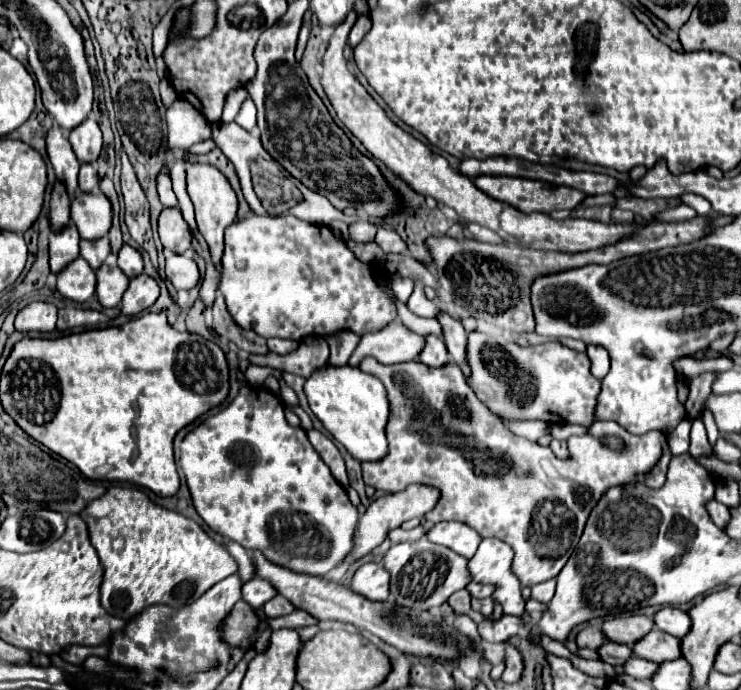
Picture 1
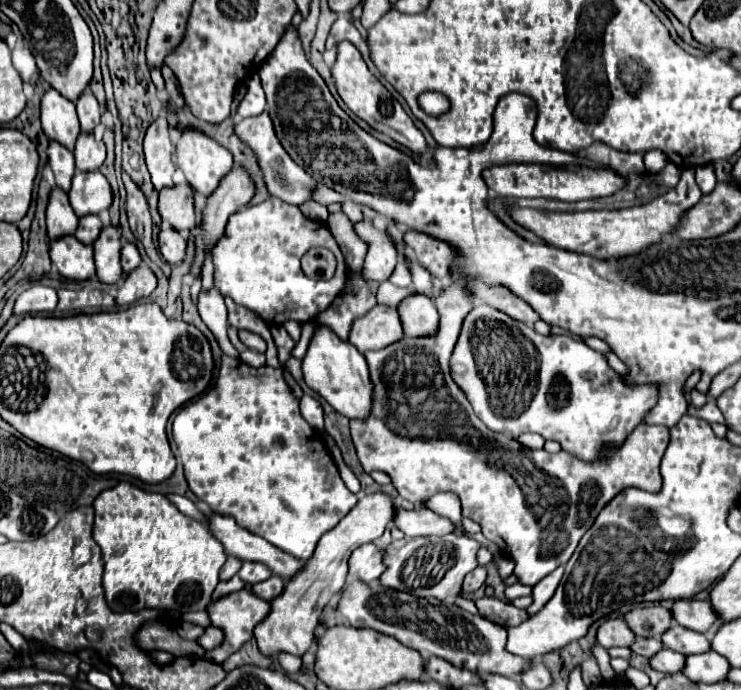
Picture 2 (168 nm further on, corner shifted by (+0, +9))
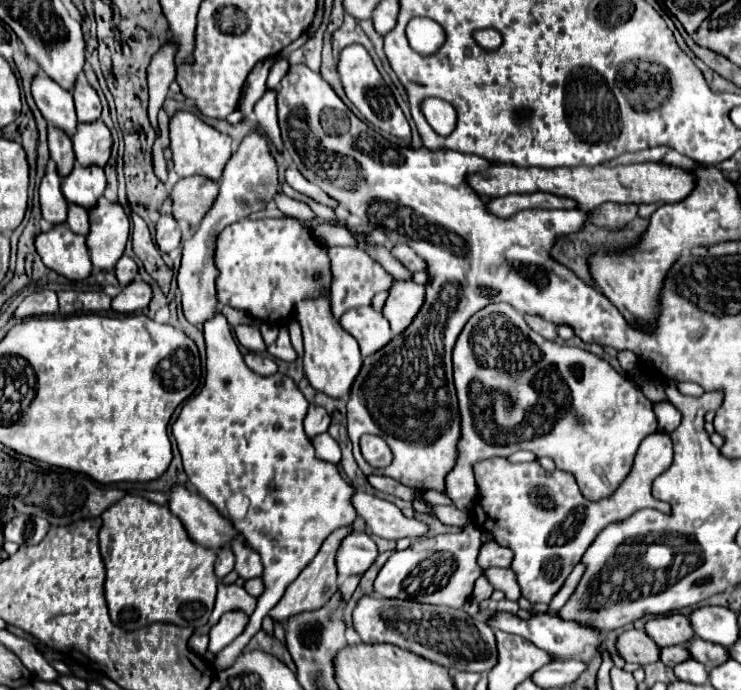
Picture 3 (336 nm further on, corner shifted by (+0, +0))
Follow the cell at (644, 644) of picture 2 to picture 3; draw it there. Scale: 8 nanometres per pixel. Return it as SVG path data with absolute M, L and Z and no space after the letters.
M669 646L669 648L661 648L661 662L665 666L677 666L685 660L689 660L689 652L685 652L685 646Z

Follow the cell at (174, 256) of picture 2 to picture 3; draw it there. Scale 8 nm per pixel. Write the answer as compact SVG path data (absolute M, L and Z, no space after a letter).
M161 214L159 222L155 224L155 238L161 252L169 254L181 242L181 228L179 222L171 214Z

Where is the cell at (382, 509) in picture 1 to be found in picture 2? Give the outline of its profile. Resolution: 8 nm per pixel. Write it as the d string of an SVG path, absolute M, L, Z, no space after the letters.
M379 491L363 495L357 501L357 505L349 511L349 515L343 517L333 531L327 531L321 537L313 557L305 563L305 569L285 583L285 591L271 601L271 613L267 615L267 619L255 627L255 639L261 655L273 657L279 653L291 653L295 657L303 657L313 647L319 615L332 597L345 585L349 555L357 547L379 539L383 531L393 523L393 511L395 511L395 499L389 493Z

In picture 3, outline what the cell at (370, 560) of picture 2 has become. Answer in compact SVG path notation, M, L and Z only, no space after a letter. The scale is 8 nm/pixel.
M349 532L349 536L341 540L341 548L337 550L337 572L339 576L363 574L369 570L375 558L377 558L377 546L369 538L369 534Z

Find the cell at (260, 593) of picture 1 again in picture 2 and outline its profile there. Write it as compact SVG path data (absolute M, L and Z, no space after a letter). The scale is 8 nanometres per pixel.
M245 561L243 567L241 567L241 571L239 571L237 575L239 575L245 583L253 585L253 583L261 583L261 581L269 579L269 577L271 577L271 571L269 571L263 563L249 563L249 561Z

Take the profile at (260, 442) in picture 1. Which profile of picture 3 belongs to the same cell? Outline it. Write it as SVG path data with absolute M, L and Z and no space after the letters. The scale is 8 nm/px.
M217 312L213 320L205 322L203 332L207 348L205 384L197 394L185 400L173 424L173 436L177 440L189 482L207 502L217 508L217 512L227 512L225 502L233 494L245 494L249 498L249 512L243 520L235 522L235 528L261 554L261 578L265 584L265 592L257 596L257 608L243 634L216 655L214 666L219 671L231 666L235 658L247 647L251 638L261 629L269 608L273 608L273 604L281 600L285 588L305 568L305 564L309 564L309 560L321 548L323 540L333 530L353 524L355 510L351 506L353 486L343 480L335 464L315 458L313 444L303 432L303 420L307 416L309 402L305 400L297 384L293 384L293 380L289 380L289 376L285 374L257 376L255 372L249 372L231 334L231 328L221 312Z

